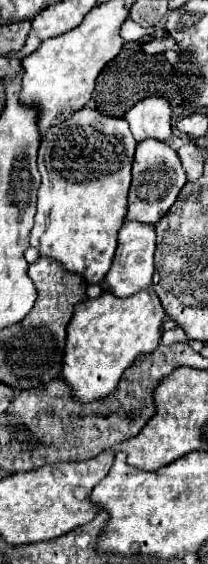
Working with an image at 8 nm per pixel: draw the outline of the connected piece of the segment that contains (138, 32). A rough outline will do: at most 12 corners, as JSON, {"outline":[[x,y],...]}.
{"outline":[[127,19],[121,29],[125,41],[139,41],[143,37],[165,39],[167,33],[159,25],[141,27]]}

